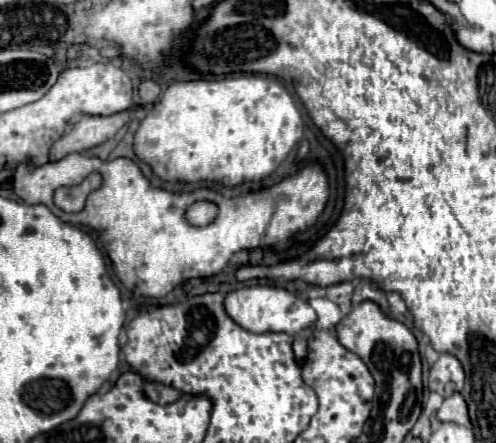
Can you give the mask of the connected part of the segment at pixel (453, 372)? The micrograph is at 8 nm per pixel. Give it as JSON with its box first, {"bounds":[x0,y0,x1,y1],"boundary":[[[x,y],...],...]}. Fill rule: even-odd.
{"bounds":[429,353,465,395],"boundary":[[[443,353],[437,359],[437,363],[431,367],[429,389],[439,393],[439,395],[443,395],[445,393],[445,385],[453,383],[455,391],[461,391],[463,389],[463,379],[465,379],[465,373],[463,373],[463,367],[461,367],[459,359],[455,355]]]}

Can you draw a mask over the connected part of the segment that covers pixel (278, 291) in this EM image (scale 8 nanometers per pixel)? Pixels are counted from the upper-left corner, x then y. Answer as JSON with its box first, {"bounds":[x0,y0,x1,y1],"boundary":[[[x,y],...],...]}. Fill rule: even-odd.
{"bounds":[225,285,317,335],"boundary":[[[251,285],[251,287],[241,287],[241,289],[231,291],[227,295],[225,309],[227,309],[227,315],[237,325],[243,325],[243,329],[251,329],[253,333],[265,333],[267,329],[271,329],[275,333],[283,331],[283,333],[295,335],[299,331],[313,327],[317,321],[317,313],[309,305],[307,299],[303,299],[287,289],[271,287],[271,285]]]}

